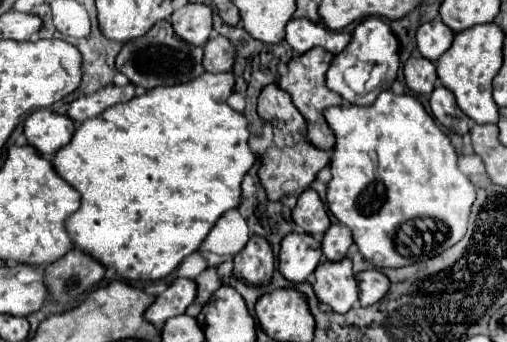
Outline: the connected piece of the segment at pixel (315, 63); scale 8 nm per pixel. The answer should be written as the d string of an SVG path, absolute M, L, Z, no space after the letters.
M323 48L309 50L309 52L305 52L303 56L293 58L293 60L287 64L287 74L283 74L283 76L277 80L277 86L279 86L281 90L285 90L285 92L291 94L295 108L297 108L297 110L303 114L303 118L307 120L307 140L309 140L311 144L315 144L319 150L325 150L325 152L329 152L329 150L333 148L335 136L333 136L331 128L327 126L327 122L325 122L325 118L323 118L323 110L329 108L329 106L339 106L339 104L343 104L343 98L341 98L337 92L333 92L333 90L329 90L329 88L325 86L325 72L327 72L327 68L329 68L329 64L331 64L331 58L333 58L333 54L327 52L327 50L323 50Z

